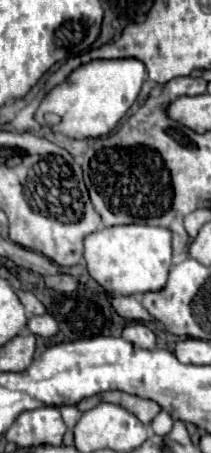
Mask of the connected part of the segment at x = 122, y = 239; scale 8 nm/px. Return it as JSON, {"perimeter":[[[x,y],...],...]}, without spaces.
{"perimeter":[[[146,223],[104,227],[84,237],[84,259],[88,273],[112,295],[136,295],[160,291],[172,265],[172,233]]]}

